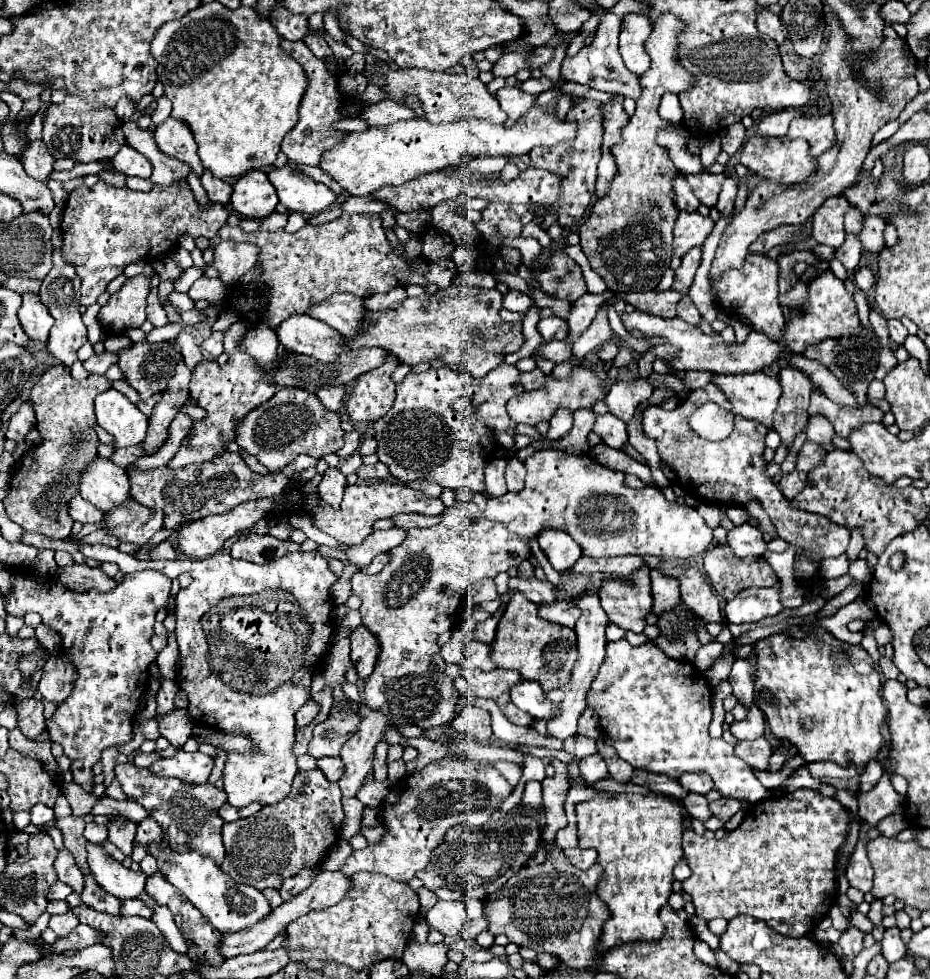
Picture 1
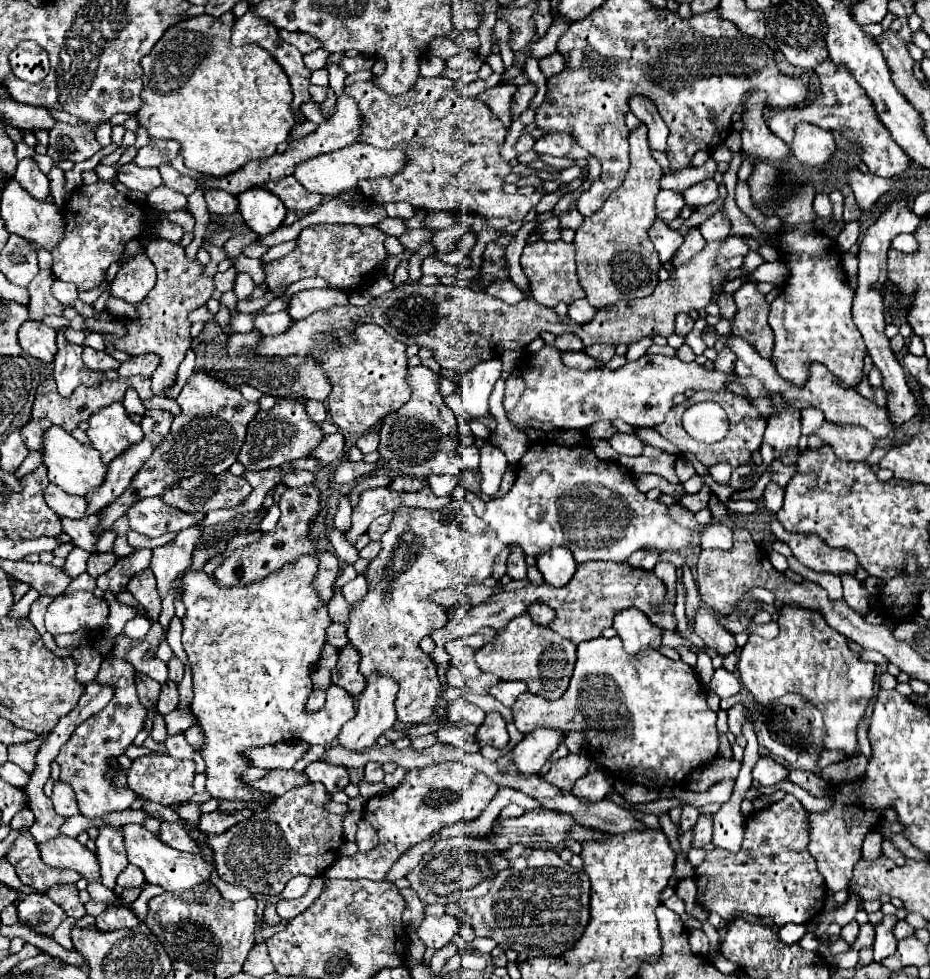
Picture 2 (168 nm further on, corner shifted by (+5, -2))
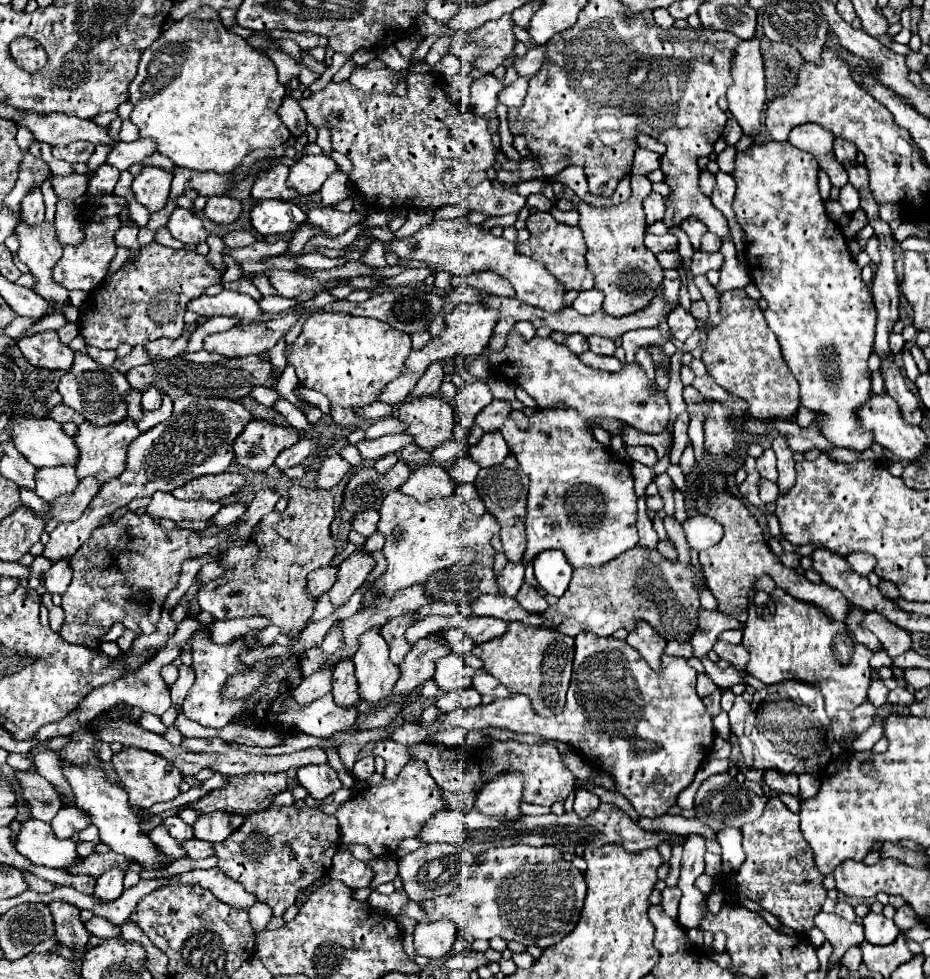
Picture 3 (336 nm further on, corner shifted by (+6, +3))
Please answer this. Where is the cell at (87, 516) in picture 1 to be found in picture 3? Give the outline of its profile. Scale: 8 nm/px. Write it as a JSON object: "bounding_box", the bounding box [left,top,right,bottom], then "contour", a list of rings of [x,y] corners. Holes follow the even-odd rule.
{"bounding_box":[36,467,78,503],"contour":[[[50,467],[36,471],[36,493],[52,503],[62,495],[72,495],[76,491],[78,477],[72,467]]]}

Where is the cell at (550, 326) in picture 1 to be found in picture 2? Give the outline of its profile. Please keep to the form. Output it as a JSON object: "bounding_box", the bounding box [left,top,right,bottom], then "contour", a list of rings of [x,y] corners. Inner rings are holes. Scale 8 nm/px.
{"bounding_box":[541,332,583,352],"contour":[[[543,332],[541,338],[545,340],[545,344],[555,346],[561,352],[581,352],[583,344],[575,334],[561,334],[561,336],[553,336],[549,332]]]}

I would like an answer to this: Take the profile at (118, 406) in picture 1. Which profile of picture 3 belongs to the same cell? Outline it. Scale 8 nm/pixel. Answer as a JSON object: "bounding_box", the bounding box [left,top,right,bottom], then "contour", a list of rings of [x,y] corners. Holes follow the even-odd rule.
{"bounding_box":[74,417,140,483],"contour":[[[128,417],[124,421],[102,425],[102,427],[94,427],[92,423],[84,421],[78,429],[78,435],[74,437],[76,445],[80,447],[80,467],[76,467],[78,479],[94,475],[94,477],[100,477],[100,483],[104,483],[120,475],[120,471],[124,471],[126,467],[126,449],[132,443],[132,439],[136,439],[138,435],[140,435],[140,429]]]}

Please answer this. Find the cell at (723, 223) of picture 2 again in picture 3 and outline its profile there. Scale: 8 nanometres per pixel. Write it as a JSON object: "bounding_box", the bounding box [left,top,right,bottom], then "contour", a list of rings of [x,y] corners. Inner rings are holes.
{"bounding_box":[702,231,722,251],"contour":[[[706,231],[706,235],[702,235],[702,249],[704,251],[718,251],[720,243],[722,243],[720,237],[714,235],[714,233],[710,233],[710,231]]]}

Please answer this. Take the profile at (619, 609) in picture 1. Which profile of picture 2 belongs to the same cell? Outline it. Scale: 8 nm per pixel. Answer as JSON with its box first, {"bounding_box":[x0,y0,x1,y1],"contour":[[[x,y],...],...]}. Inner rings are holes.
{"bounding_box":[613,608,663,654],"contour":[[[637,608],[617,612],[613,628],[617,630],[619,638],[623,640],[625,652],[629,652],[629,654],[637,654],[645,648],[657,650],[661,646],[663,632],[657,626],[653,626],[647,620],[647,616]]]}

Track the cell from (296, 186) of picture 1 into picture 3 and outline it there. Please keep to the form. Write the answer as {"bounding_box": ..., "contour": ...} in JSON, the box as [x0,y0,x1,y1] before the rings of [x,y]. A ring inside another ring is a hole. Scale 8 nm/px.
{"bounding_box":[250,165,298,201],"contour":[[[286,165],[274,167],[274,169],[258,175],[258,179],[254,181],[252,193],[250,193],[252,199],[282,199],[282,201],[296,199],[298,193],[286,185],[286,179],[288,179]]]}

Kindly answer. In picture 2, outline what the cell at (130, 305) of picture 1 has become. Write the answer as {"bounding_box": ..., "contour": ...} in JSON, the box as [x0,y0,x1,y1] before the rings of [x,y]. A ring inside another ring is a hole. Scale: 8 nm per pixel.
{"bounding_box":[111,252,155,304],"contour":[[[139,252],[137,256],[123,258],[121,268],[111,284],[111,296],[123,298],[129,304],[141,302],[147,292],[155,284],[155,266],[145,256],[145,252]]]}

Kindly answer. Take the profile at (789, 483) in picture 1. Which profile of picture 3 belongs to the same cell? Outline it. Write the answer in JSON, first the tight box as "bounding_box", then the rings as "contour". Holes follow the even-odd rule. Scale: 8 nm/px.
{"bounding_box":[760,479,780,503],"contour":[[[762,479],[762,481],[760,481],[760,499],[762,499],[764,503],[776,501],[778,495],[780,495],[780,491],[778,491],[778,485],[776,485],[776,483],[772,483],[772,481],[768,481],[768,479]]]}

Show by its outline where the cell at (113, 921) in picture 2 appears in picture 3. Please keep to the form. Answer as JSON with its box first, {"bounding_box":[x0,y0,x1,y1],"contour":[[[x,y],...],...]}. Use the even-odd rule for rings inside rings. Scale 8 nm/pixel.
{"bounding_box":[86,915,120,939],"contour":[[[96,915],[90,919],[90,923],[86,923],[86,929],[88,929],[92,935],[100,937],[100,939],[108,939],[108,937],[120,935],[120,927],[112,925],[108,919],[96,917]]]}

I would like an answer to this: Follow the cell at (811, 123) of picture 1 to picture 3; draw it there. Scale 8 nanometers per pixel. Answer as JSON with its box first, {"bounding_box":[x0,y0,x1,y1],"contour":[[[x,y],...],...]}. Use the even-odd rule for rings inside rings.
{"bounding_box":[788,123,848,187],"contour":[[[816,123],[798,125],[790,133],[788,141],[794,147],[798,147],[800,151],[808,151],[810,155],[814,155],[814,159],[820,165],[820,169],[828,173],[832,185],[842,187],[844,183],[848,183],[846,169],[840,163],[836,163],[836,157],[834,157],[834,149],[832,149],[834,135],[828,133],[824,127],[820,127]]]}

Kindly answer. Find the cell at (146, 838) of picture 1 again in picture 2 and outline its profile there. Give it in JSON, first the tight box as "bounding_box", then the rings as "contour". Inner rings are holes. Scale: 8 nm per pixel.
{"bounding_box":[161,822,201,854],"contour":[[[177,822],[161,824],[161,840],[163,840],[163,844],[167,844],[167,846],[171,846],[175,850],[183,850],[183,852],[191,852],[191,854],[201,852],[197,842],[193,842],[189,838],[189,834],[183,830],[183,826],[177,824]]]}

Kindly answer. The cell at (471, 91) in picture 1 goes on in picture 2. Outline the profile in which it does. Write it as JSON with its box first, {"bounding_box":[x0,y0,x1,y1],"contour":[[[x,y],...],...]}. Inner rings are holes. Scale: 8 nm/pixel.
{"bounding_box":[345,78,541,222],"contour":[[[417,78],[415,86],[403,96],[389,96],[379,90],[371,80],[369,82],[355,82],[345,86],[345,94],[357,100],[361,116],[365,120],[361,136],[357,142],[373,144],[375,148],[397,148],[397,144],[405,146],[409,152],[409,164],[397,176],[383,176],[377,180],[361,180],[359,188],[363,196],[371,198],[375,204],[387,202],[409,202],[413,208],[419,210],[433,210],[433,212],[475,212],[485,218],[509,218],[511,222],[523,220],[523,216],[537,206],[541,194],[537,196],[519,196],[519,194],[505,194],[503,192],[503,178],[511,172],[511,166],[499,156],[499,146],[505,142],[507,128],[489,112],[485,104],[477,98],[463,98],[453,80],[449,78]]]}

